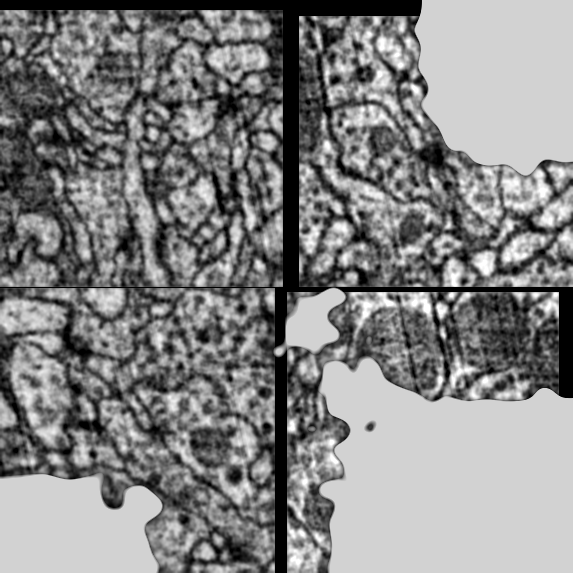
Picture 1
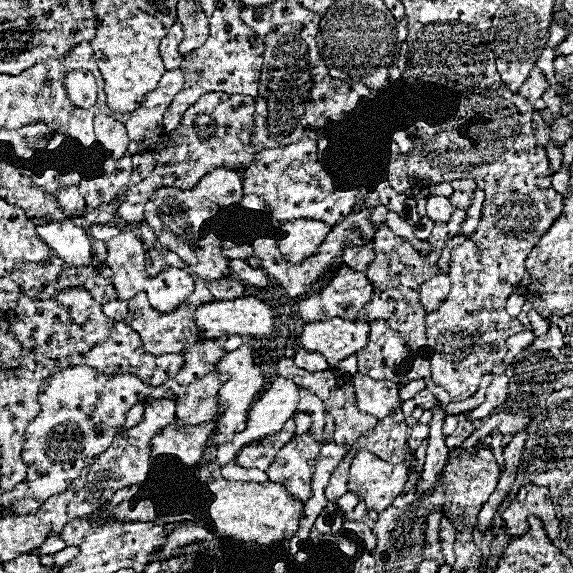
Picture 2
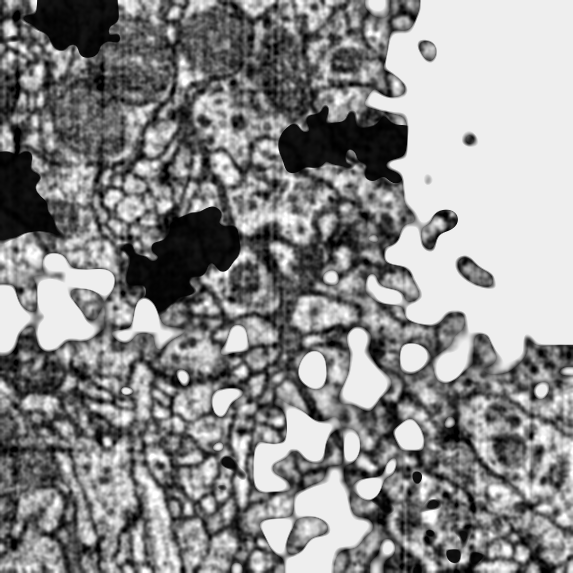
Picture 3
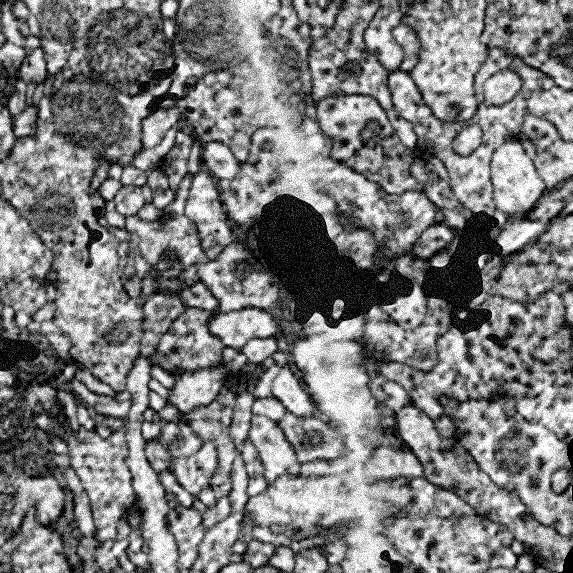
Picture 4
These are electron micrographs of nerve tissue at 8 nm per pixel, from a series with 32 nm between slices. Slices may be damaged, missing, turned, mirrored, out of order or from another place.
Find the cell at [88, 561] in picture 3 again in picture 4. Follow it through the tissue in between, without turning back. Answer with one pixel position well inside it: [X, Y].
[85, 549]

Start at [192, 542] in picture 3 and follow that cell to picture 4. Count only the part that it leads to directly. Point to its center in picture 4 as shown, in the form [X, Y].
[186, 523]

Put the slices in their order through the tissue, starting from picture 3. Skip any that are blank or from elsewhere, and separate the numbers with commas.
3, 4, 1, 2

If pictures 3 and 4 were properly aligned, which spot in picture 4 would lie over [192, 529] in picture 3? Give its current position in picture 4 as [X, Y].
[190, 520]

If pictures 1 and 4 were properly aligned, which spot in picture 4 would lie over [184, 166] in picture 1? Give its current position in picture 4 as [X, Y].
[186, 434]

